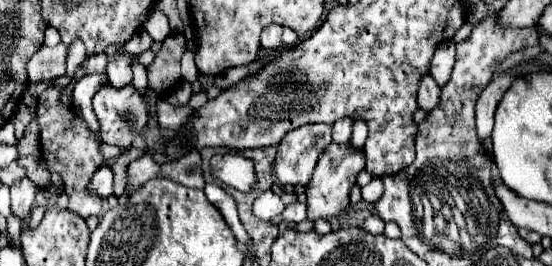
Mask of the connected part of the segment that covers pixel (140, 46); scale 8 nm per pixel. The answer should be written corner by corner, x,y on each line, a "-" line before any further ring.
141,28
134,34
132,39
123,46
123,50
133,54
140,54
150,49
153,42
154,40
150,35
144,30
144,28

